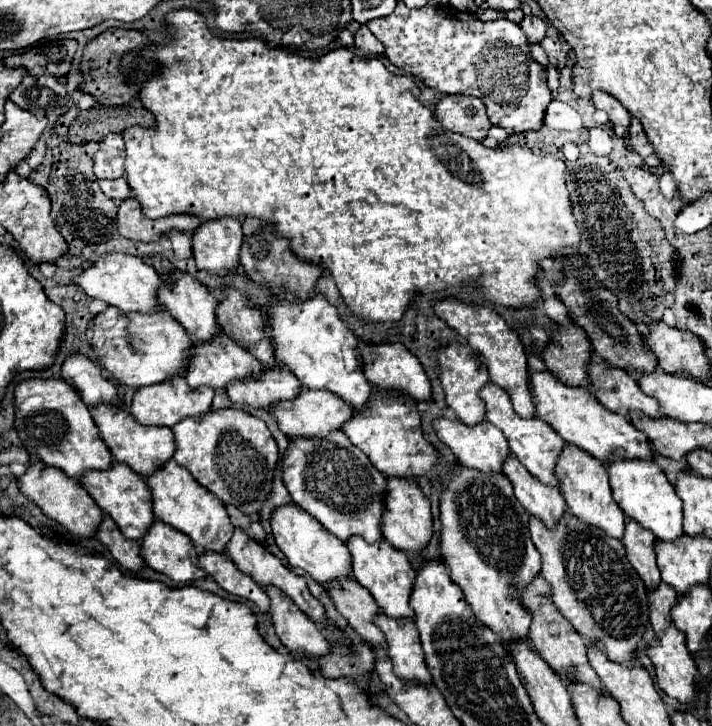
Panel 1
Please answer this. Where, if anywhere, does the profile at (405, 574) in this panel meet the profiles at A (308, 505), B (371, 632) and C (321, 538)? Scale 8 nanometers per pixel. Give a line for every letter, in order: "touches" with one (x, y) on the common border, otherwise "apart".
A: touches (363, 539)
B: touches (368, 591)
C: touches (350, 559)

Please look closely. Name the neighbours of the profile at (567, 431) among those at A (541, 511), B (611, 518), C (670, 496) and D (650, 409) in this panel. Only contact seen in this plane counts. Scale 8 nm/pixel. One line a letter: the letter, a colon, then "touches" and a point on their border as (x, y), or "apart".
A: apart
B: touches (587, 452)
C: touches (628, 458)
D: touches (603, 405)

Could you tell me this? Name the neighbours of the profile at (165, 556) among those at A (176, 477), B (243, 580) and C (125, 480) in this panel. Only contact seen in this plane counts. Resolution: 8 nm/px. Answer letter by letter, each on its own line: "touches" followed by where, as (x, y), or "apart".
A: touches (179, 532)
B: touches (199, 565)
C: touches (147, 530)

